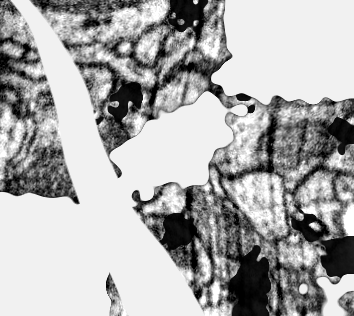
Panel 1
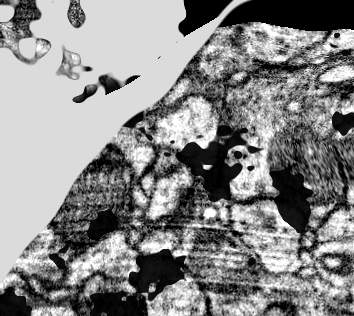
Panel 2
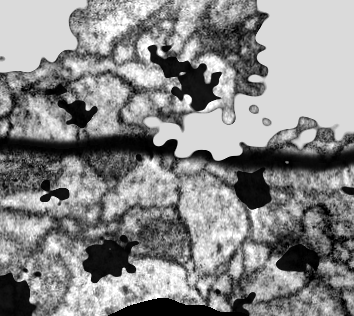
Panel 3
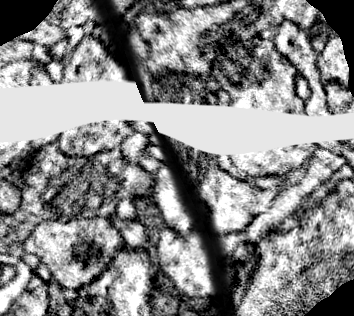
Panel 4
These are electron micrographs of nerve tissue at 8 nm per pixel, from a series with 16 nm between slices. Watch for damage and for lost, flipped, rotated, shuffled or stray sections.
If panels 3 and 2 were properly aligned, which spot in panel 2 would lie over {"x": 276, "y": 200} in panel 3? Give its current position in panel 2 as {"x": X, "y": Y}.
{"x": 240, "y": 291}

